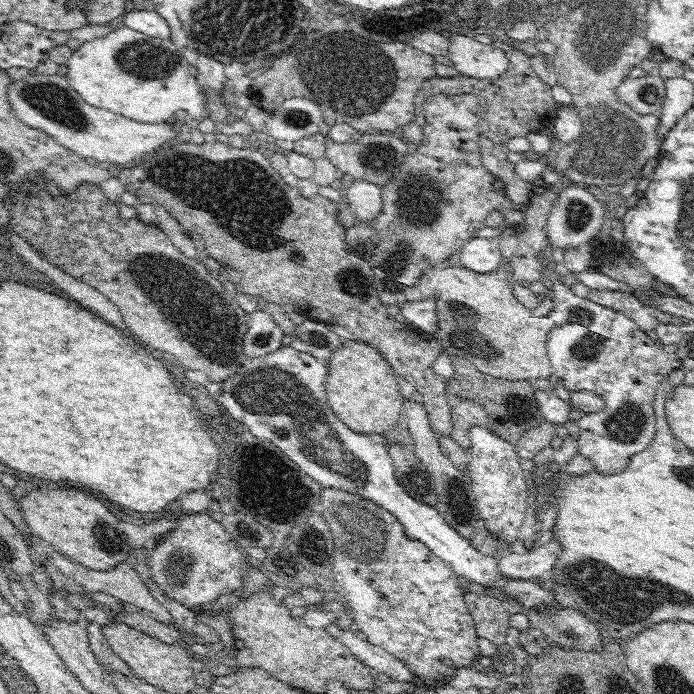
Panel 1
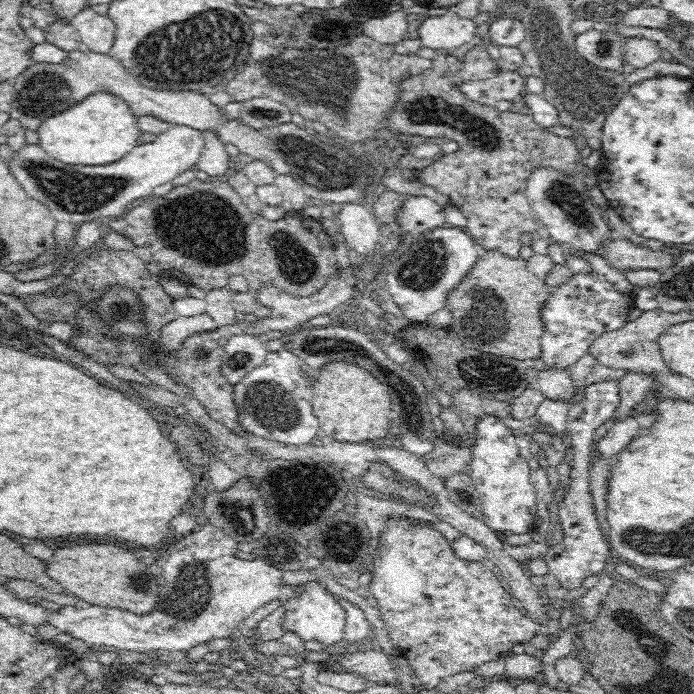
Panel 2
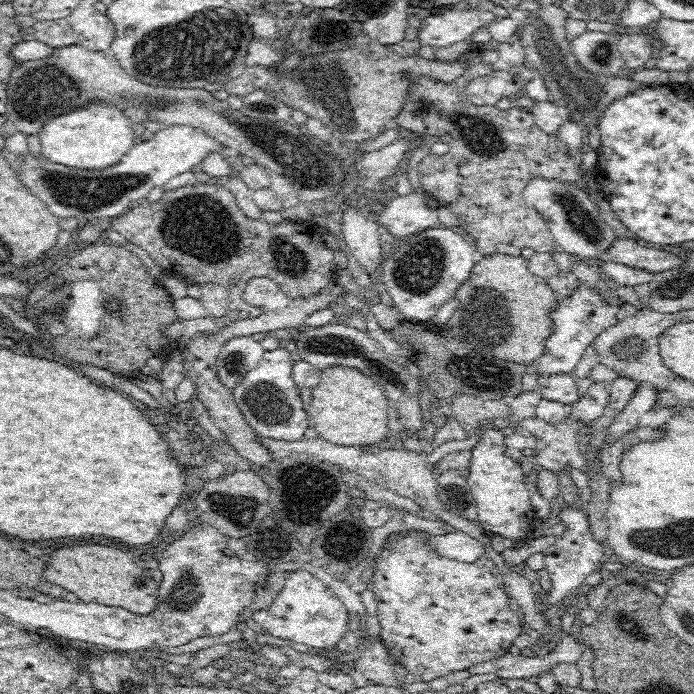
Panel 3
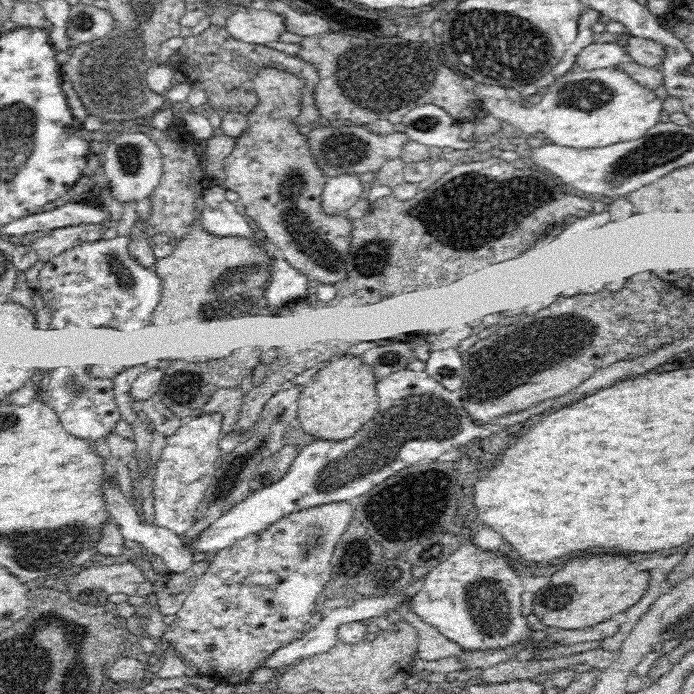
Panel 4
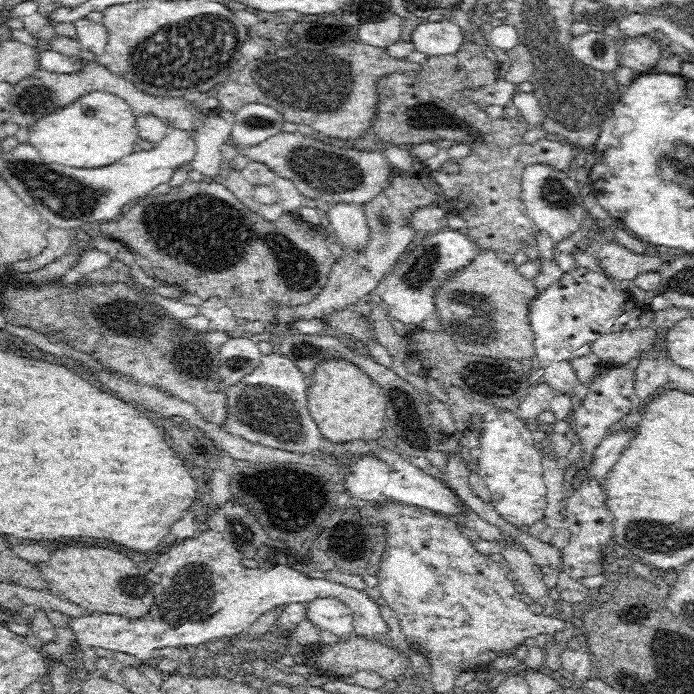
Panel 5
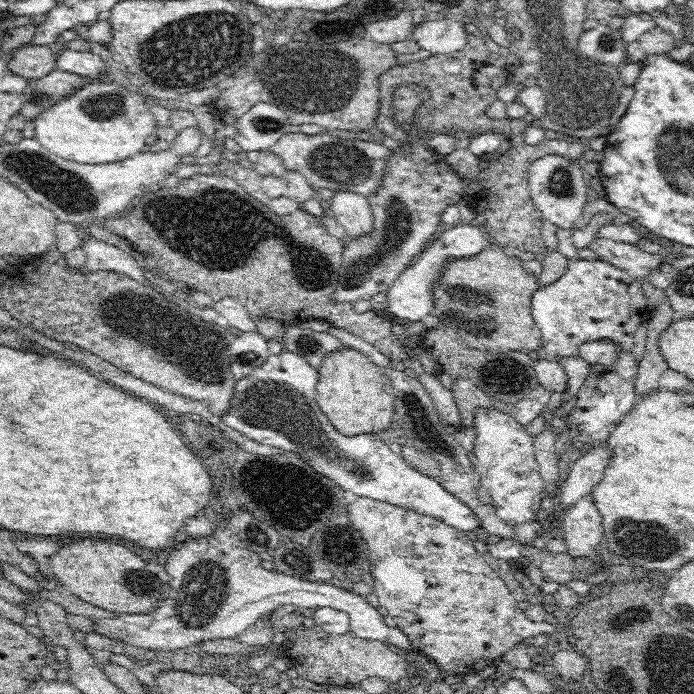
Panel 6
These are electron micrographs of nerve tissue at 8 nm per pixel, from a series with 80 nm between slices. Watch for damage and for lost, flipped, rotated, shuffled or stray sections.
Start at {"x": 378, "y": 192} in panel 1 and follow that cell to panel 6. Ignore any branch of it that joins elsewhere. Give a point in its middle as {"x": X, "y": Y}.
{"x": 353, "y": 212}

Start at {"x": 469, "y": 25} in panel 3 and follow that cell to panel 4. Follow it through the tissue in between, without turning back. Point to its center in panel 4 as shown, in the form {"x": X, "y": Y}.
{"x": 251, "y": 26}

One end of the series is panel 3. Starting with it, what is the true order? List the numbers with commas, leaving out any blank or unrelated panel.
3, 2, 5, 6, 4, 1

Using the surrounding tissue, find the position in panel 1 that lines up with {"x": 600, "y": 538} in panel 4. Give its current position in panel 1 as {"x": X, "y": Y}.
{"x": 78, "y": 473}

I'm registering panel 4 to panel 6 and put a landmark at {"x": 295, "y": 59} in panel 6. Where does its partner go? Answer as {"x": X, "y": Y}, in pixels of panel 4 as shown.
{"x": 398, "y": 56}

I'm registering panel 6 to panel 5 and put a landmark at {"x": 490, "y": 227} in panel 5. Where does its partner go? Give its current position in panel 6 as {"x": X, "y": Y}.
{"x": 497, "y": 223}

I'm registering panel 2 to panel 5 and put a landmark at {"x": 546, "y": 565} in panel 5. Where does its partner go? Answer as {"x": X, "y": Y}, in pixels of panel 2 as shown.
{"x": 539, "y": 569}

